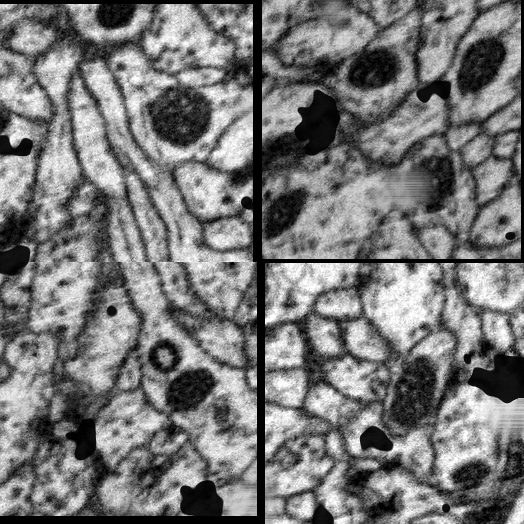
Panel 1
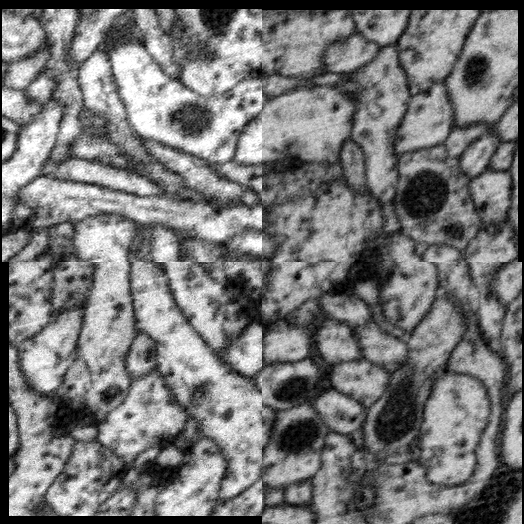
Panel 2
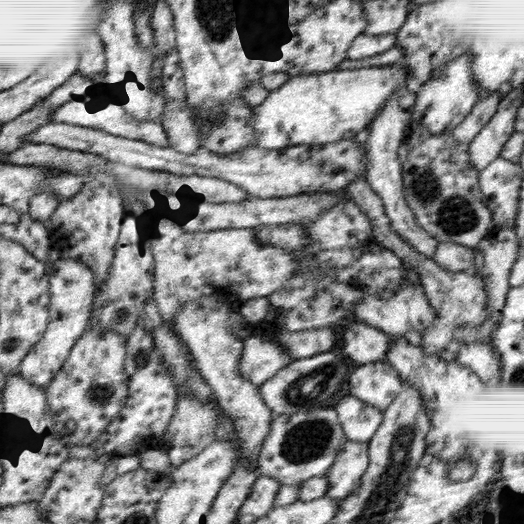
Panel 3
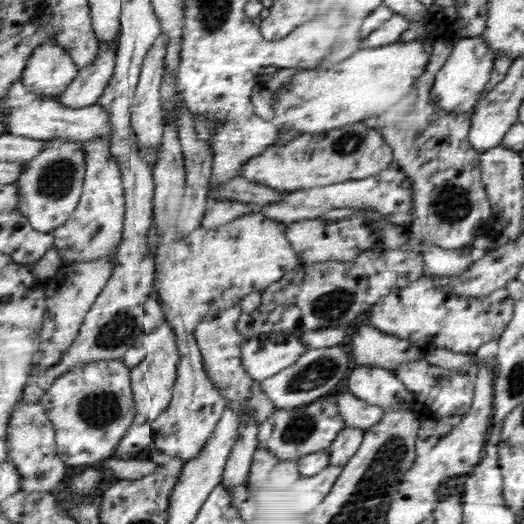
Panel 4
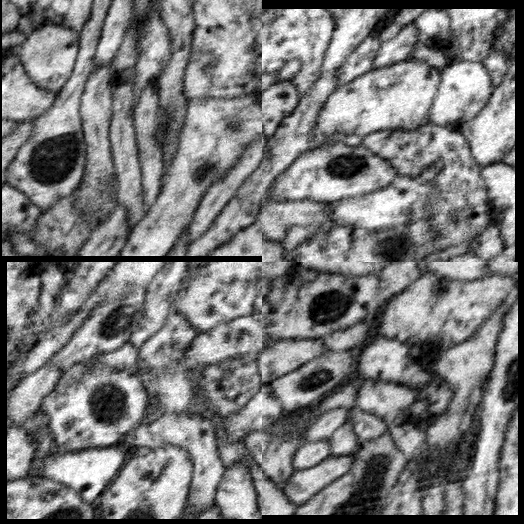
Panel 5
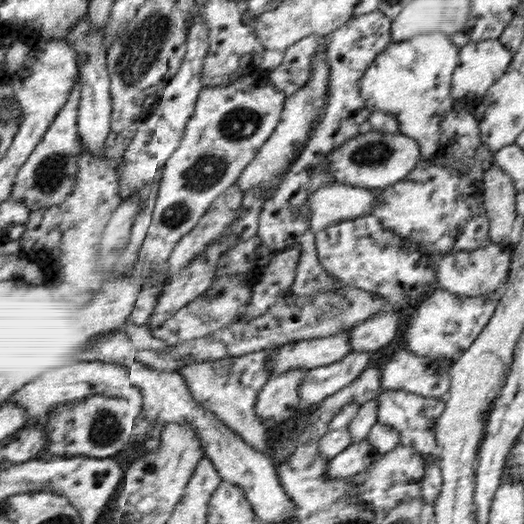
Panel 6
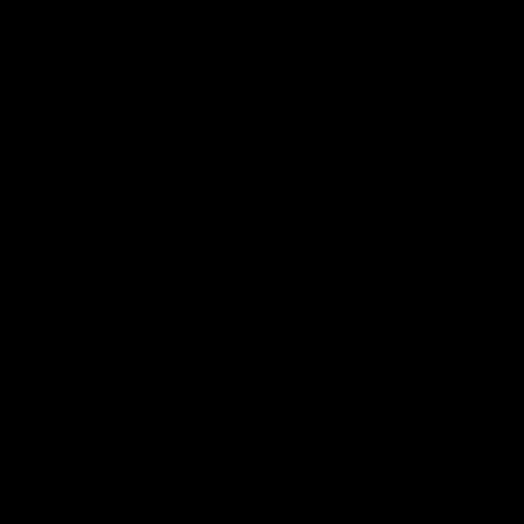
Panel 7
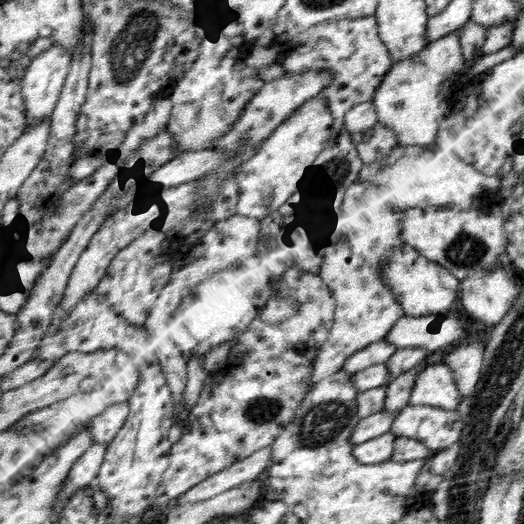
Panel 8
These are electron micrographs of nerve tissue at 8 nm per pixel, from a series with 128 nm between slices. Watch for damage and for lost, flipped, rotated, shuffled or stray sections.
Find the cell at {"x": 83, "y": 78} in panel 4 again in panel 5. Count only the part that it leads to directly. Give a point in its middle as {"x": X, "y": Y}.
{"x": 118, "y": 19}

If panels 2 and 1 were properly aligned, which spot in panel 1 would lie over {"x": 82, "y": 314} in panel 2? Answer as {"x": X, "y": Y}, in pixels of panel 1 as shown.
{"x": 69, "y": 317}

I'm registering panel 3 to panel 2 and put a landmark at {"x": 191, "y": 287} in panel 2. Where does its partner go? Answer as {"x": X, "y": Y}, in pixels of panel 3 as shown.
{"x": 178, "y": 294}

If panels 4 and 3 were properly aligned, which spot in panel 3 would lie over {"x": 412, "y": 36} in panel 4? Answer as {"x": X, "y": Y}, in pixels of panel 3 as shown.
{"x": 414, "y": 45}

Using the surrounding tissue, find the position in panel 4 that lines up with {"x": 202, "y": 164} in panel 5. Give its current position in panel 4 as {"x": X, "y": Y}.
{"x": 203, "y": 159}

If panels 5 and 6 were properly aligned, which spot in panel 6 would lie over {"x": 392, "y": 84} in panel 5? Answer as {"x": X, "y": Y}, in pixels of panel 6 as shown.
{"x": 403, "y": 61}

